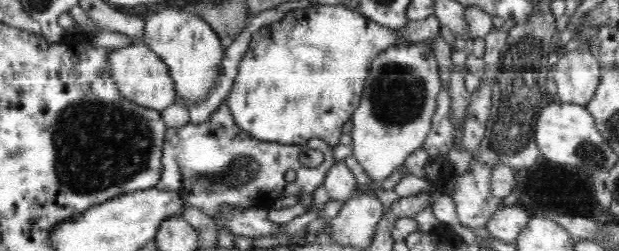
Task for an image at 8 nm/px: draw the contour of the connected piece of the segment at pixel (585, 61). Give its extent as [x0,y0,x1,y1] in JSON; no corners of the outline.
[552,49,601,106]

